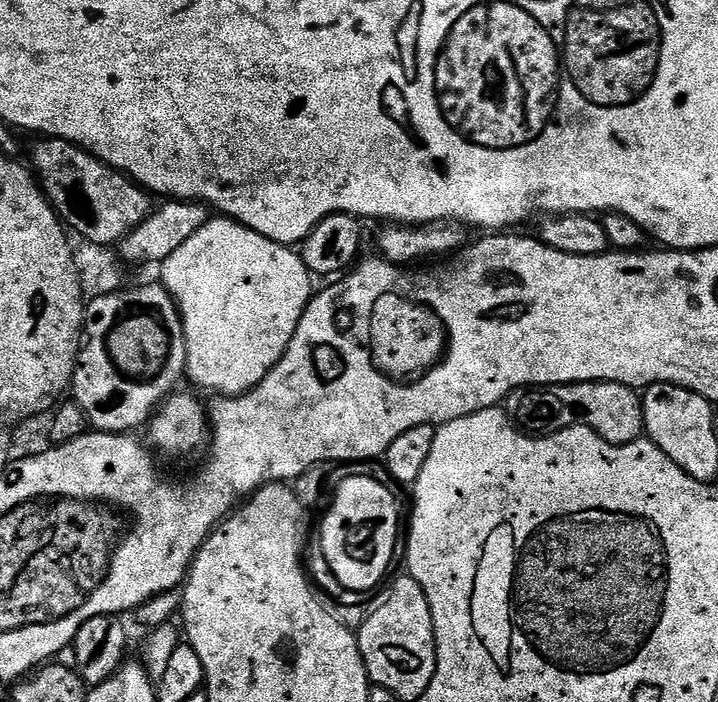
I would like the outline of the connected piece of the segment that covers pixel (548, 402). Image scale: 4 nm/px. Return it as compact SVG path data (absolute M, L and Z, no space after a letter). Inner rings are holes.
M614 382L546 384L509 394L506 411L517 429L528 434L551 434L572 424L584 424L611 444L629 444L644 432L644 406L633 389Z

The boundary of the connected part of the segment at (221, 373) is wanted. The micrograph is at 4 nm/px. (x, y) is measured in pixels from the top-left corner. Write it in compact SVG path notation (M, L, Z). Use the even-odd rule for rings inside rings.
M227 218L209 219L208 224L202 226L202 230L198 230L198 234L194 234L194 238L188 239L182 246L178 246L178 250L174 250L174 254L170 254L170 258L166 258L163 264L159 265L158 272L160 272L159 279L164 288L172 295L177 308L180 309L180 319L184 322L184 337L188 351L187 379L192 379L198 387L205 388L208 392L216 392L212 394L220 398L244 396L260 385L262 378L266 378L269 370L282 358L286 346L290 346L290 338L294 338L294 330L298 330L298 322L304 311L308 309L308 302L314 295L314 287L312 288L314 277L302 262L299 251L274 242L246 226L237 224L235 220Z

